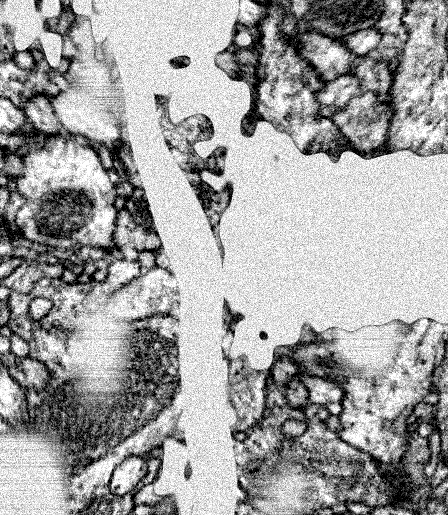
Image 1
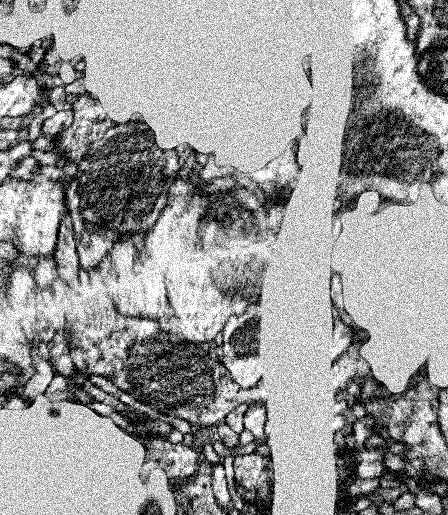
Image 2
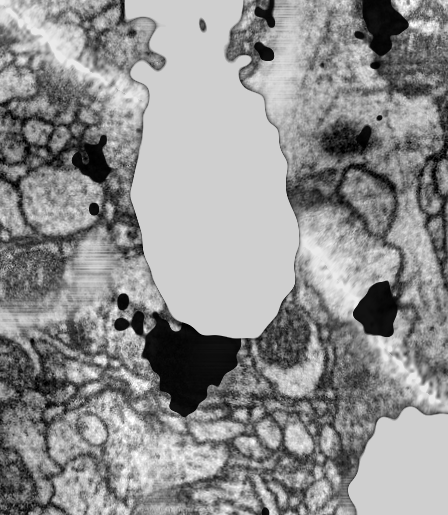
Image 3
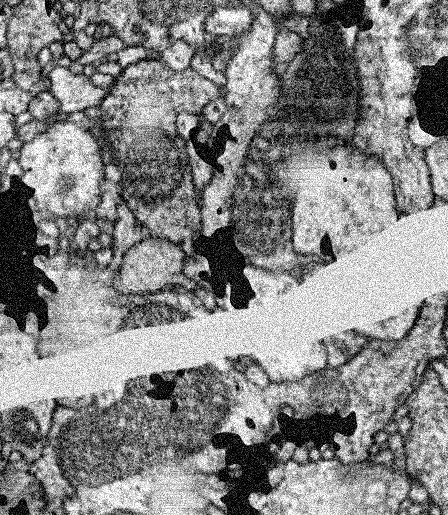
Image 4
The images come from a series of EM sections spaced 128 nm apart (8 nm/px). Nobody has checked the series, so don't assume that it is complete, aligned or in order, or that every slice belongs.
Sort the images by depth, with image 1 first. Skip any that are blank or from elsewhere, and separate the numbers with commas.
1, 4, 2, 3

